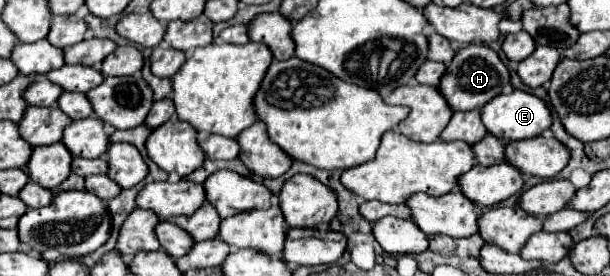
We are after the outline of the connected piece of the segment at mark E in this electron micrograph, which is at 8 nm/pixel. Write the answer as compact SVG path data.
M513 91L509 95L497 95L495 99L491 99L487 105L483 105L481 109L481 119L483 125L487 127L487 131L503 141L521 141L521 139L531 139L537 137L539 133L543 133L545 129L551 127L551 113L547 109L547 105L525 91Z

